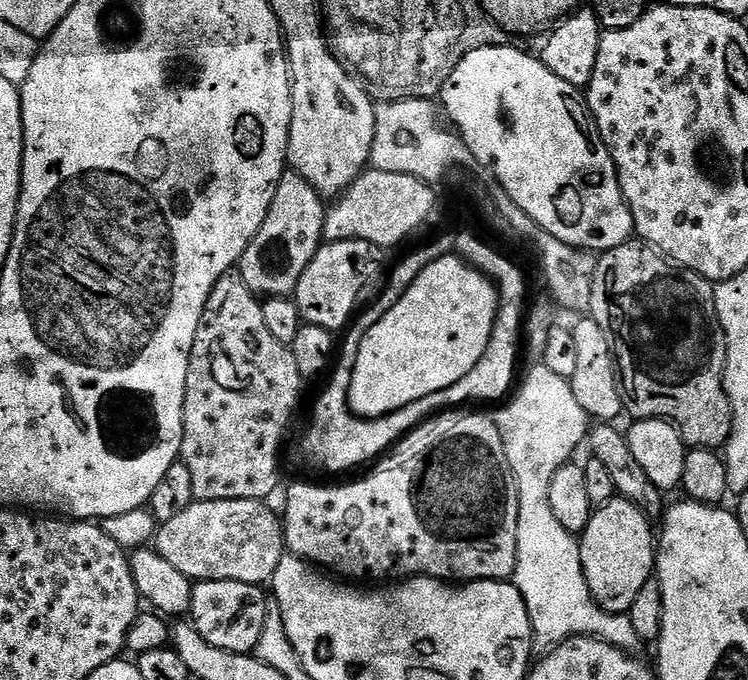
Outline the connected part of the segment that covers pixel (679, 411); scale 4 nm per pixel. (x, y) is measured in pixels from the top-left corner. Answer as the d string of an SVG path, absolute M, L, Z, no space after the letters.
M629 242L618 246L614 250L603 253L596 261L596 273L592 283L592 307L590 309L591 319L602 326L606 338L612 343L612 354L616 357L616 366L619 379L622 381L622 391L624 393L624 412L632 415L636 420L649 420L658 418L668 420L682 434L684 443L689 449L711 448L720 450L727 445L730 434L732 433L732 407L730 398L724 389L724 367L726 366L726 334L720 325L718 310L716 309L716 289L713 281L702 278L689 268L673 266L665 257L661 256L655 248L643 242Z

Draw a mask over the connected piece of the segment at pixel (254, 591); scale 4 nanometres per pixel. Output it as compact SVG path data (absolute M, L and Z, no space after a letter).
M202 581L192 585L192 601L187 615L210 646L218 646L218 650L230 650L234 654L252 654L258 646L258 638L262 638L269 603L269 593L258 584Z

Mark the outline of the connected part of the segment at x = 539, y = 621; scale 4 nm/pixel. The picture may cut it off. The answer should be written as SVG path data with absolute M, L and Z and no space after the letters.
M543 366L528 368L526 374L528 377L524 380L524 389L520 393L517 391L503 405L505 408L500 413L495 413L494 419L502 434L502 446L506 450L510 470L514 470L514 482L518 486L520 499L518 558L514 583L526 602L535 643L555 646L563 640L569 640L572 636L593 636L599 640L605 640L615 648L632 650L632 647L637 647L638 641L630 618L627 614L602 610L598 602L594 602L590 594L590 586L586 586L586 578L582 570L580 541L573 533L566 530L566 526L562 526L562 522L558 522L558 518L554 518L554 510L550 510L550 482L554 482L554 474L558 474L560 467L575 457L572 455L575 454L576 447L579 444L581 447L587 441L590 417L584 413L582 406L578 406L578 398L574 398L574 390L565 377L554 374L554 370Z

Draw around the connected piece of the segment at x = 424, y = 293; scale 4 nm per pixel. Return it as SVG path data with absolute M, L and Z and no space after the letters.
M455 254L440 256L437 260L432 261L426 266L426 270L422 270L422 274L418 274L418 278L412 283L410 290L406 290L406 294L402 294L402 298L398 298L395 306L386 314L382 314L382 318L378 318L378 322L374 322L374 326L370 326L370 330L366 330L366 334L358 346L356 365L352 371L350 386L348 387L348 406L352 409L352 414L363 416L366 420L390 416L410 407L412 404L420 403L428 396L436 396L442 390L454 386L454 382L466 378L466 374L470 374L470 370L474 370L474 366L478 366L478 358L482 358L482 354L486 354L486 346L490 342L490 334L494 330L496 311L499 305L500 294L496 290L496 285L480 269L472 267L471 264L461 260Z

